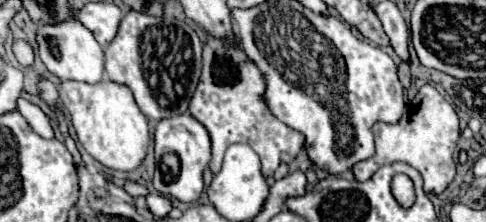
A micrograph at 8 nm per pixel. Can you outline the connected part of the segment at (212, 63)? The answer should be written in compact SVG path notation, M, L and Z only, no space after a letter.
M208 37L204 45L202 77L190 101L190 113L208 129L212 137L212 161L208 167L214 175L220 171L226 147L232 143L246 143L258 153L264 177L270 177L282 161L290 163L302 149L304 135L270 115L264 103L264 89L264 75L246 57L246 53L238 49L238 39Z

